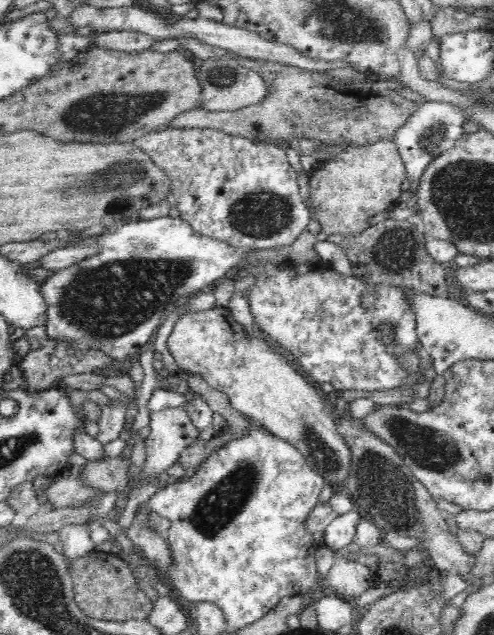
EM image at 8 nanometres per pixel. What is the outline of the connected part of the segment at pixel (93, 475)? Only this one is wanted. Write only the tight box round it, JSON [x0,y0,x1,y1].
[74,455,131,498]

